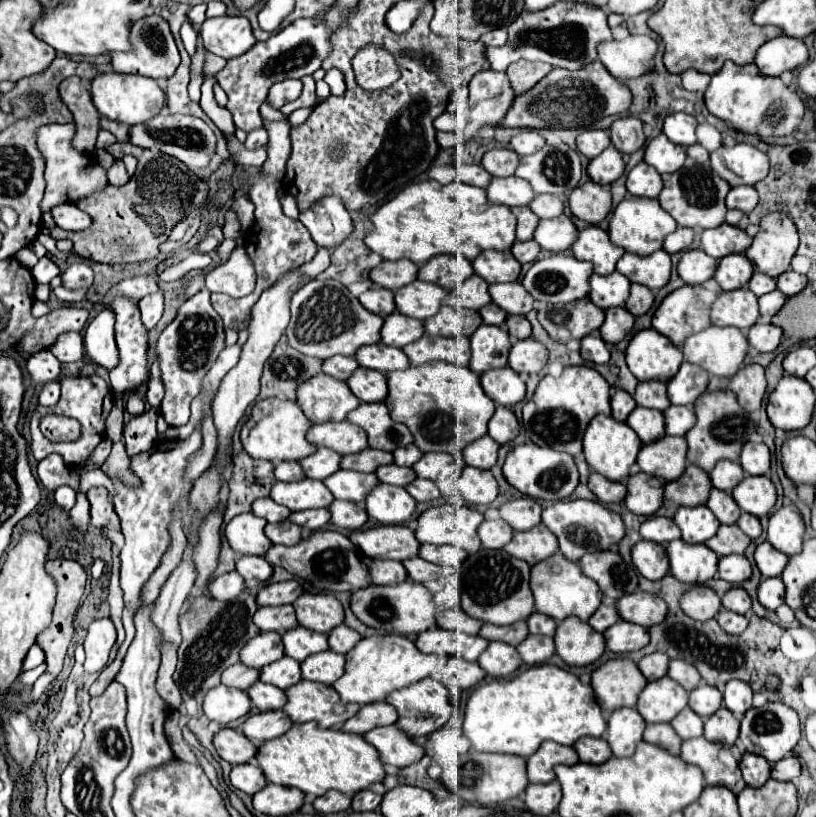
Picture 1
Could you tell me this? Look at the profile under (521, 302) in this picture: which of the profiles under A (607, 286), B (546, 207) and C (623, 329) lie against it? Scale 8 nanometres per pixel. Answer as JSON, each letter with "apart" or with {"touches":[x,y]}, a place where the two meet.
{"A":"apart","B":"apart","C":"apart"}

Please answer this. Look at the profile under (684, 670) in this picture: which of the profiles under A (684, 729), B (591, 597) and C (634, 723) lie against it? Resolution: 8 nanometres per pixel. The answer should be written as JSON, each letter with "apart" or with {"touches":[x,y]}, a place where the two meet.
{"A":"apart","B":"apart","C":"apart"}

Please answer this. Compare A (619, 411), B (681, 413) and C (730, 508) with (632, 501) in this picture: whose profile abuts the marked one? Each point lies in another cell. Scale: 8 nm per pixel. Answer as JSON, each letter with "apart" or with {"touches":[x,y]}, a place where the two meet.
{"A":"apart","B":"apart","C":"apart"}

